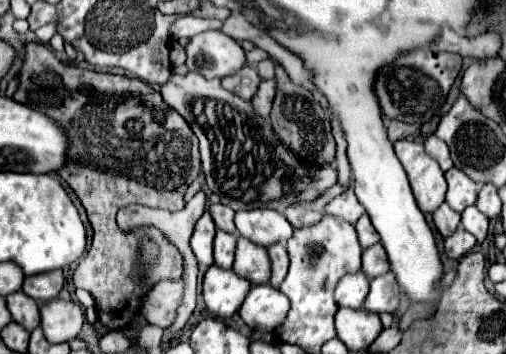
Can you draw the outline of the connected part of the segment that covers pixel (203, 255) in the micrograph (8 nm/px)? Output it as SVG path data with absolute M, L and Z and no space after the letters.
M209 211L203 213L199 223L195 225L193 237L191 237L191 249L193 255L197 257L199 265L209 267L213 263L213 239L215 239L215 223L209 215Z

